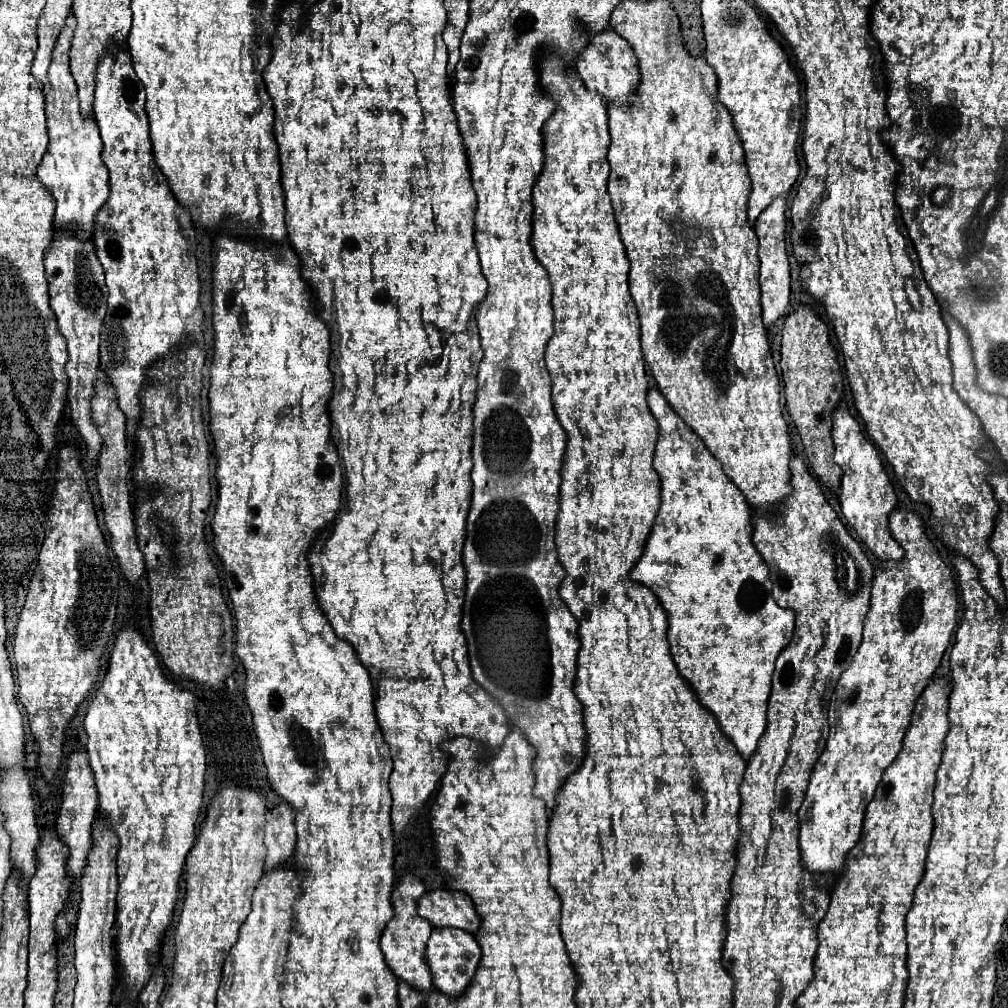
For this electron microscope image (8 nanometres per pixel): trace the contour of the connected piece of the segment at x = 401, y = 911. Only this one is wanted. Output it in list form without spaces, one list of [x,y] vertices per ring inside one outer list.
[[[404,873],[398,879],[398,883],[392,891],[392,897],[390,897],[390,903],[394,907],[394,917],[384,927],[380,941],[382,941],[382,953],[386,957],[386,963],[400,981],[406,981],[408,985],[412,985],[420,991],[432,991],[434,987],[432,987],[432,981],[430,981],[430,969],[428,969],[426,959],[424,959],[426,941],[432,933],[432,925],[416,913],[416,901],[422,897],[424,891],[426,889],[424,889],[422,881],[414,879],[412,873]]]

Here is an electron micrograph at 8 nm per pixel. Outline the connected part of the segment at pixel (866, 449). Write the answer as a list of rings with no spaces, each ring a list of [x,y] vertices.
[[[844,401],[832,413],[832,439],[834,439],[834,447],[836,447],[834,461],[842,467],[838,499],[840,499],[846,521],[856,529],[862,543],[866,543],[880,561],[888,561],[888,559],[900,561],[900,557],[904,557],[904,551],[892,539],[892,535],[888,531],[888,515],[896,507],[894,487],[882,467],[878,449],[874,447],[874,443],[870,443],[862,435],[858,421],[850,415]]]

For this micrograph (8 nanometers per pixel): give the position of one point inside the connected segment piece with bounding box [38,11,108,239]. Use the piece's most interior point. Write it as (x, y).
(72, 169)

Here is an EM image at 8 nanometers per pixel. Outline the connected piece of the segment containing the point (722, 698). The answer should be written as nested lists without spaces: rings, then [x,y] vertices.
[[[652,387],[648,391],[648,407],[652,411],[652,415],[656,417],[658,425],[660,425],[660,437],[658,437],[658,445],[656,445],[656,453],[654,453],[654,469],[660,475],[662,481],[662,503],[654,521],[654,527],[650,531],[650,537],[644,545],[644,553],[638,559],[638,563],[630,569],[630,577],[646,587],[650,587],[654,591],[654,595],[658,597],[662,609],[668,615],[668,643],[670,643],[670,653],[672,659],[680,671],[680,675],[684,679],[688,679],[700,699],[700,703],[716,715],[722,731],[728,735],[730,741],[734,741],[736,749],[740,751],[740,755],[744,759],[750,757],[750,753],[754,753],[756,745],[758,745],[758,737],[764,733],[766,729],[766,703],[768,703],[768,695],[770,695],[770,685],[772,685],[772,673],[775,669],[776,657],[780,655],[780,651],[790,643],[792,633],[794,633],[794,613],[790,609],[782,609],[776,605],[776,601],[772,599],[772,583],[768,577],[768,567],[764,567],[760,553],[756,551],[756,547],[752,545],[752,525],[750,525],[750,509],[746,503],[746,497],[742,495],[742,491],[730,481],[730,477],[724,473],[720,461],[706,449],[706,445],[700,441],[700,437],[678,417],[678,413],[668,405],[666,397]]]

